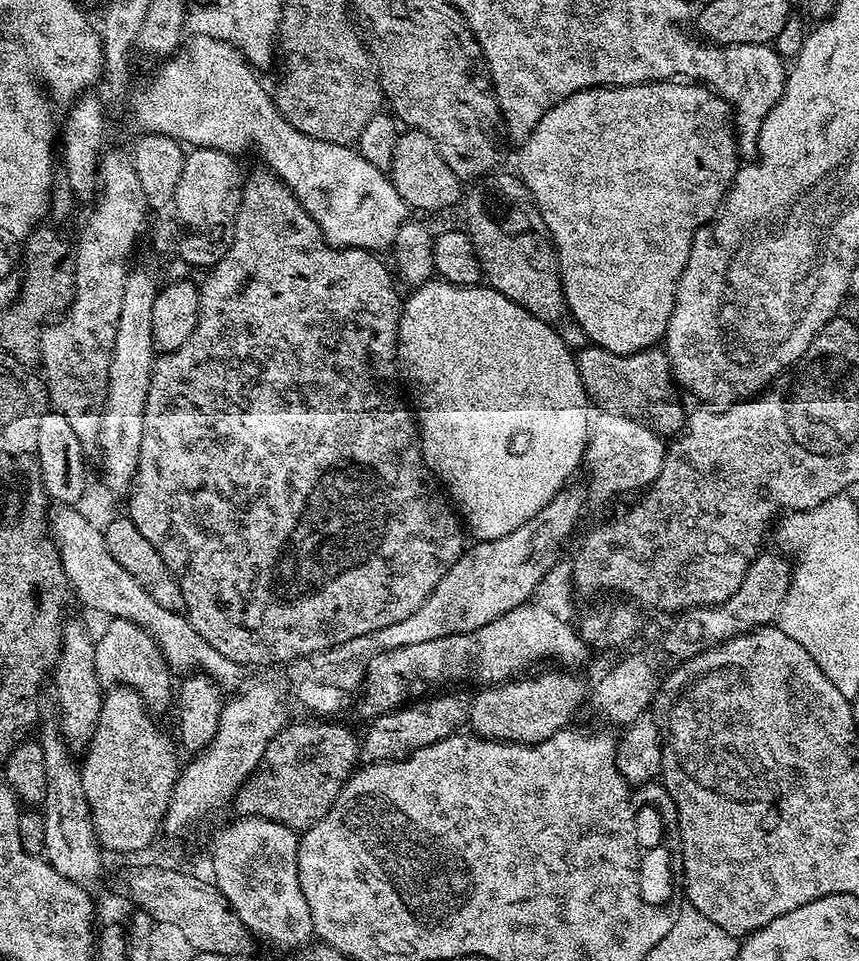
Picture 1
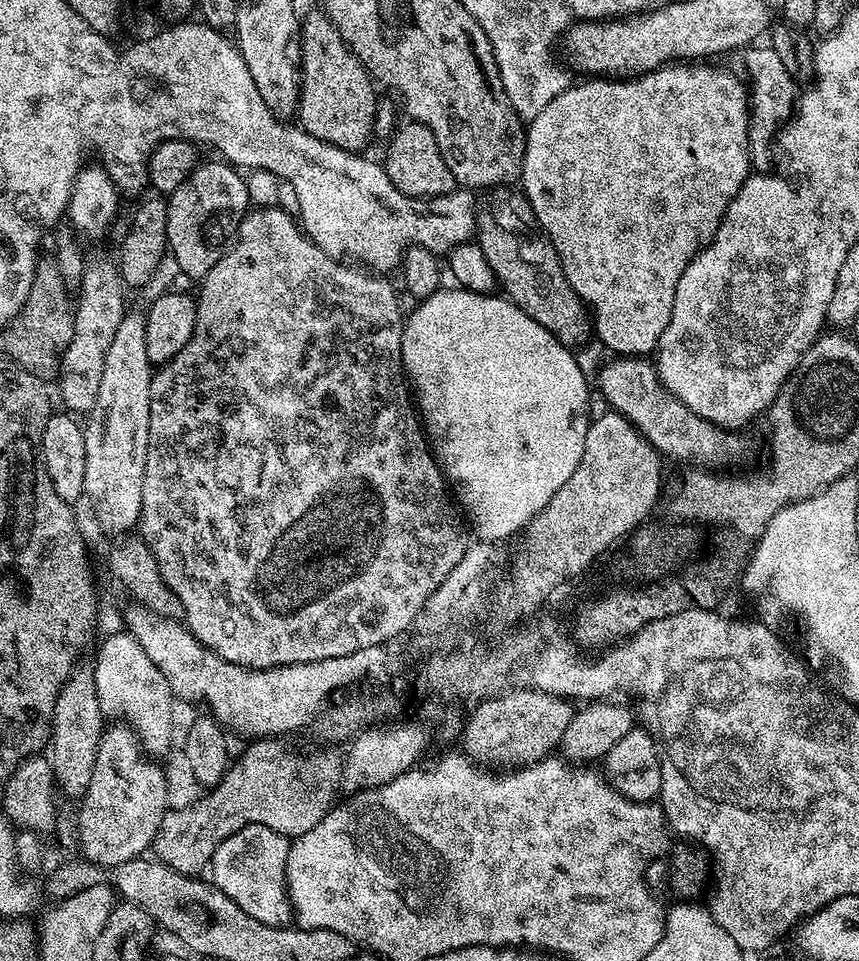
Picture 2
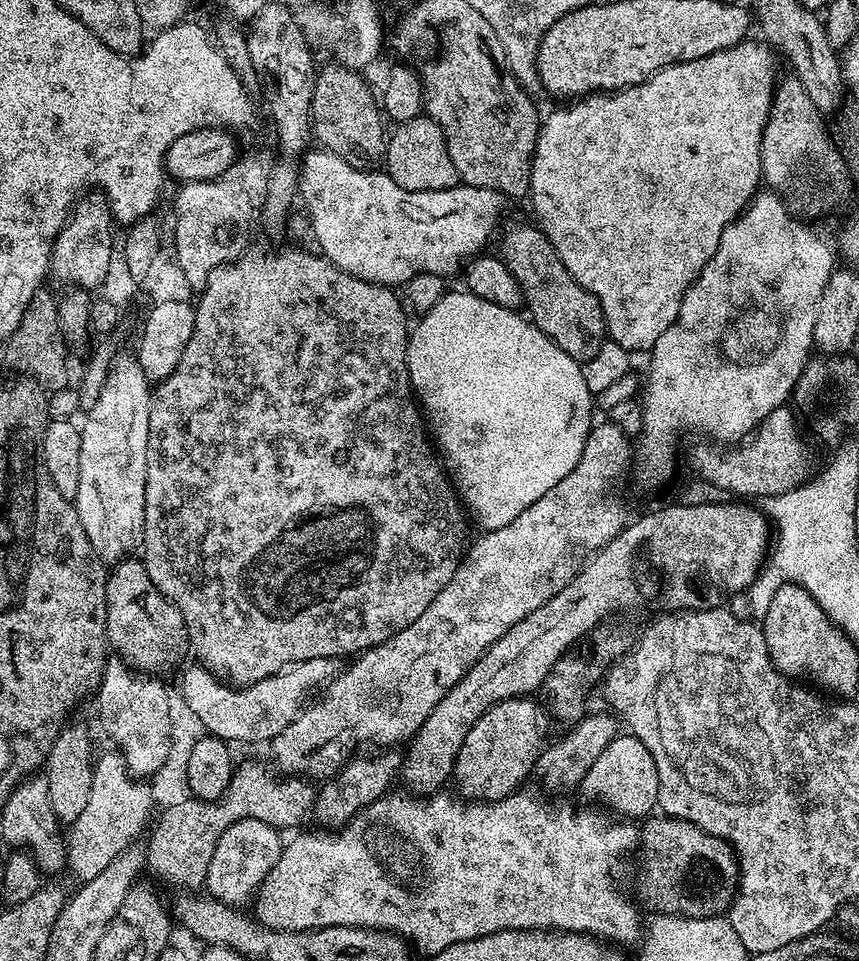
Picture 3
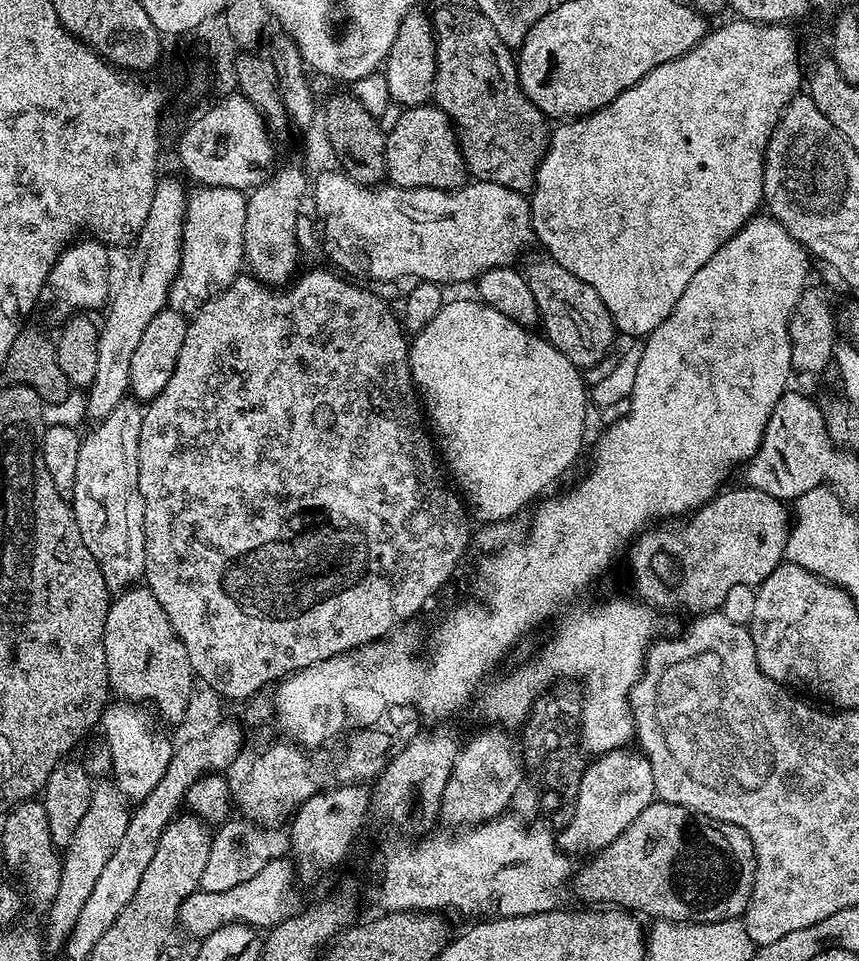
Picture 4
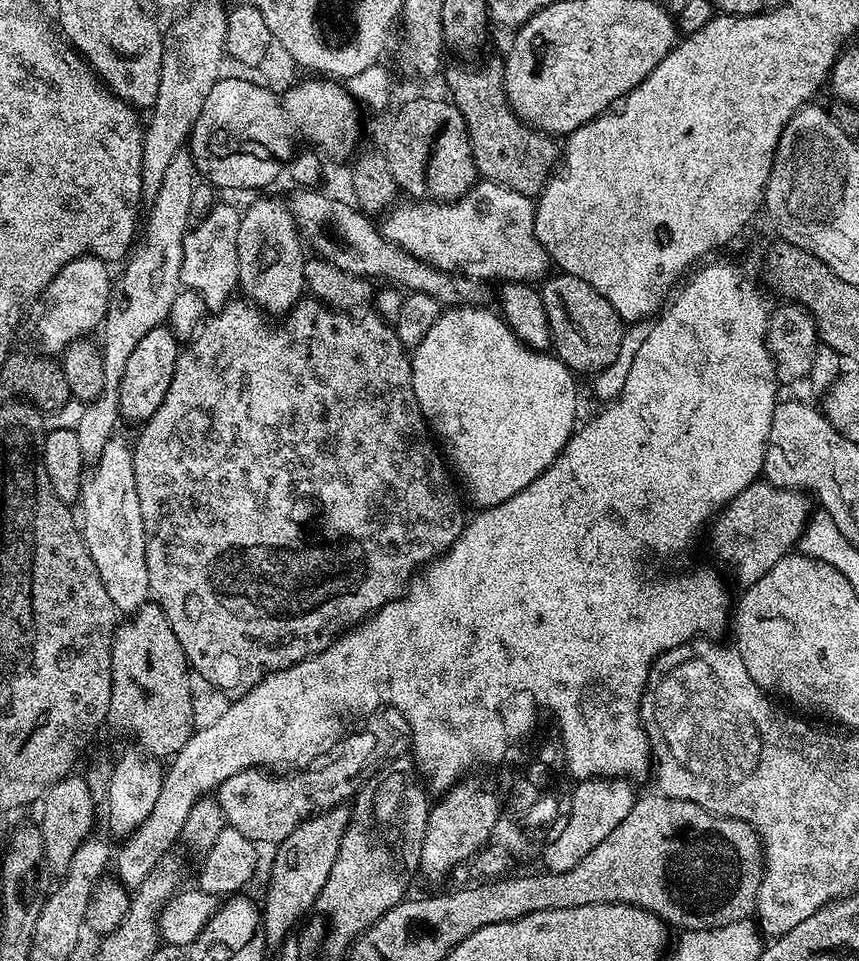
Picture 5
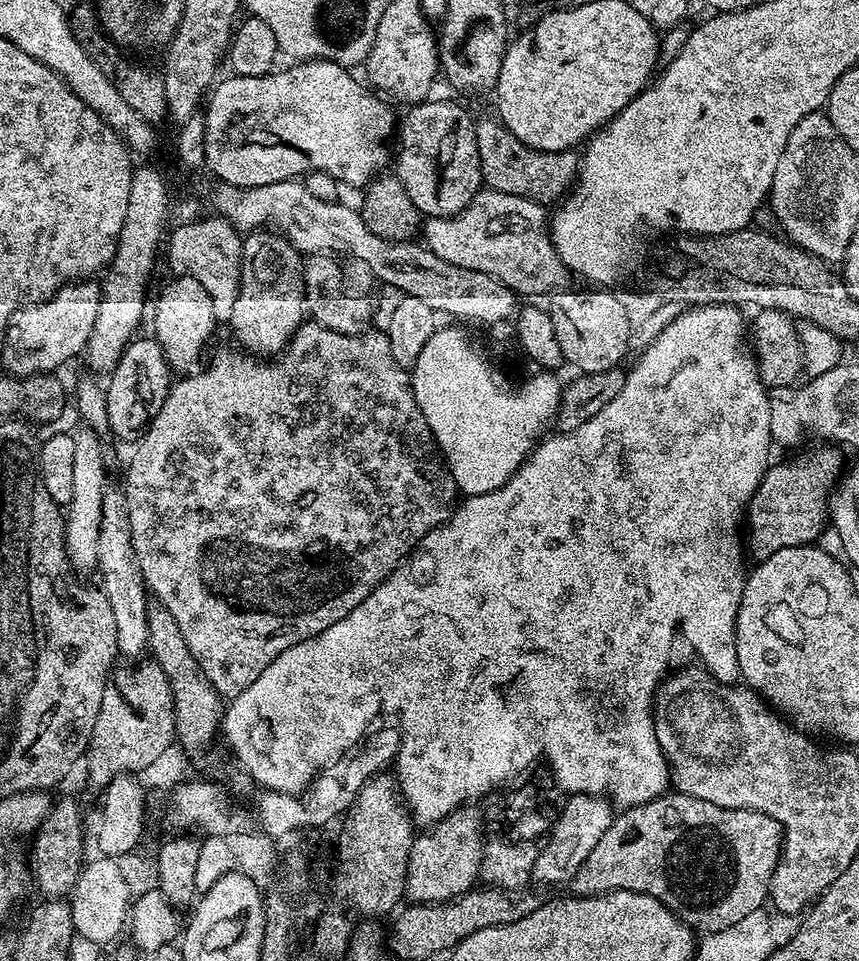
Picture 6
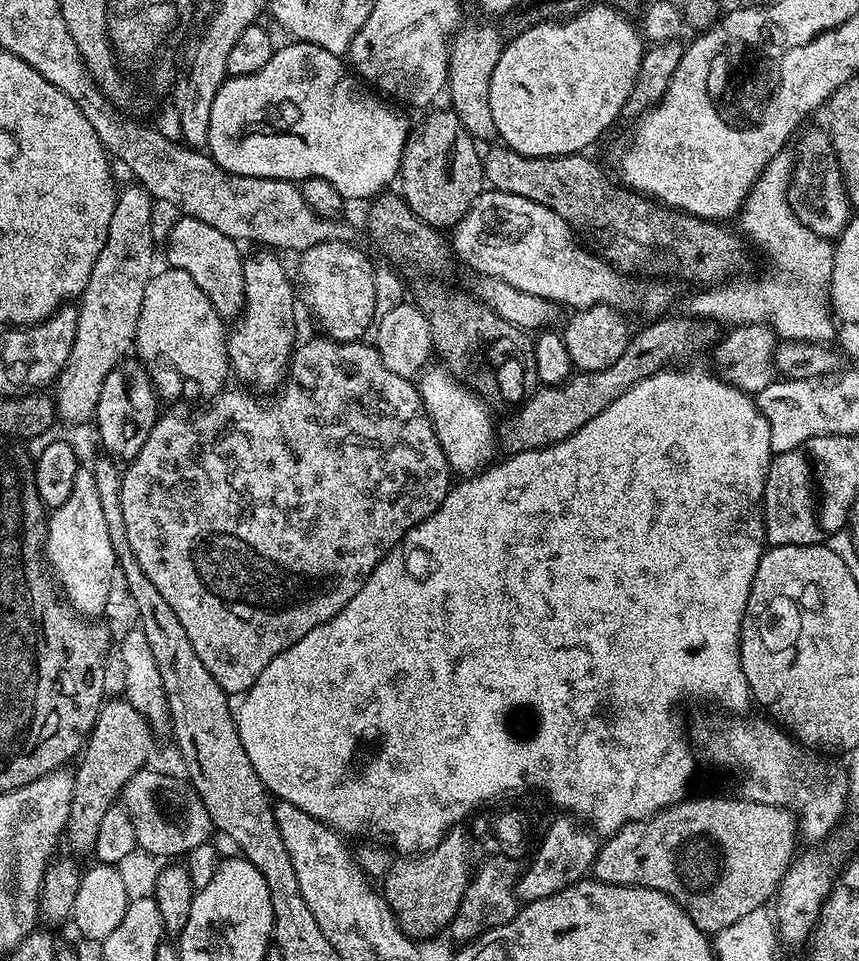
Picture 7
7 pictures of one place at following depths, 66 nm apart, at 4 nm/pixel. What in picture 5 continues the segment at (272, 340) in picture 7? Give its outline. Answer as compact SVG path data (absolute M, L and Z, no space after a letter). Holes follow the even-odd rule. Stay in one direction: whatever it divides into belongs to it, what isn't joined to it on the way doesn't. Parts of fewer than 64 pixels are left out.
M264 196L241 211L238 226L238 288L261 312L276 318L291 312L306 292L306 254L300 245L299 235L301 233L292 209L285 201L283 204L272 196Z

